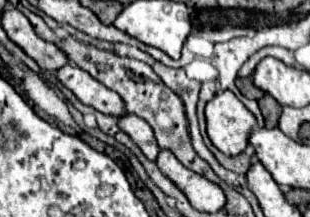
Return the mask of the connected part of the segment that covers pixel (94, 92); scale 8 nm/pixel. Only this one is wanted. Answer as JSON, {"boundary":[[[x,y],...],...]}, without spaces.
{"boundary":[[[69,64],[69,68],[61,68],[61,72],[57,72],[57,78],[87,106],[103,112],[103,114],[111,114],[111,116],[125,116],[125,104],[121,100],[121,96],[113,90],[109,90],[107,86],[103,86],[101,82],[97,82],[91,74],[87,74],[85,70],[81,70],[79,66]]]}

